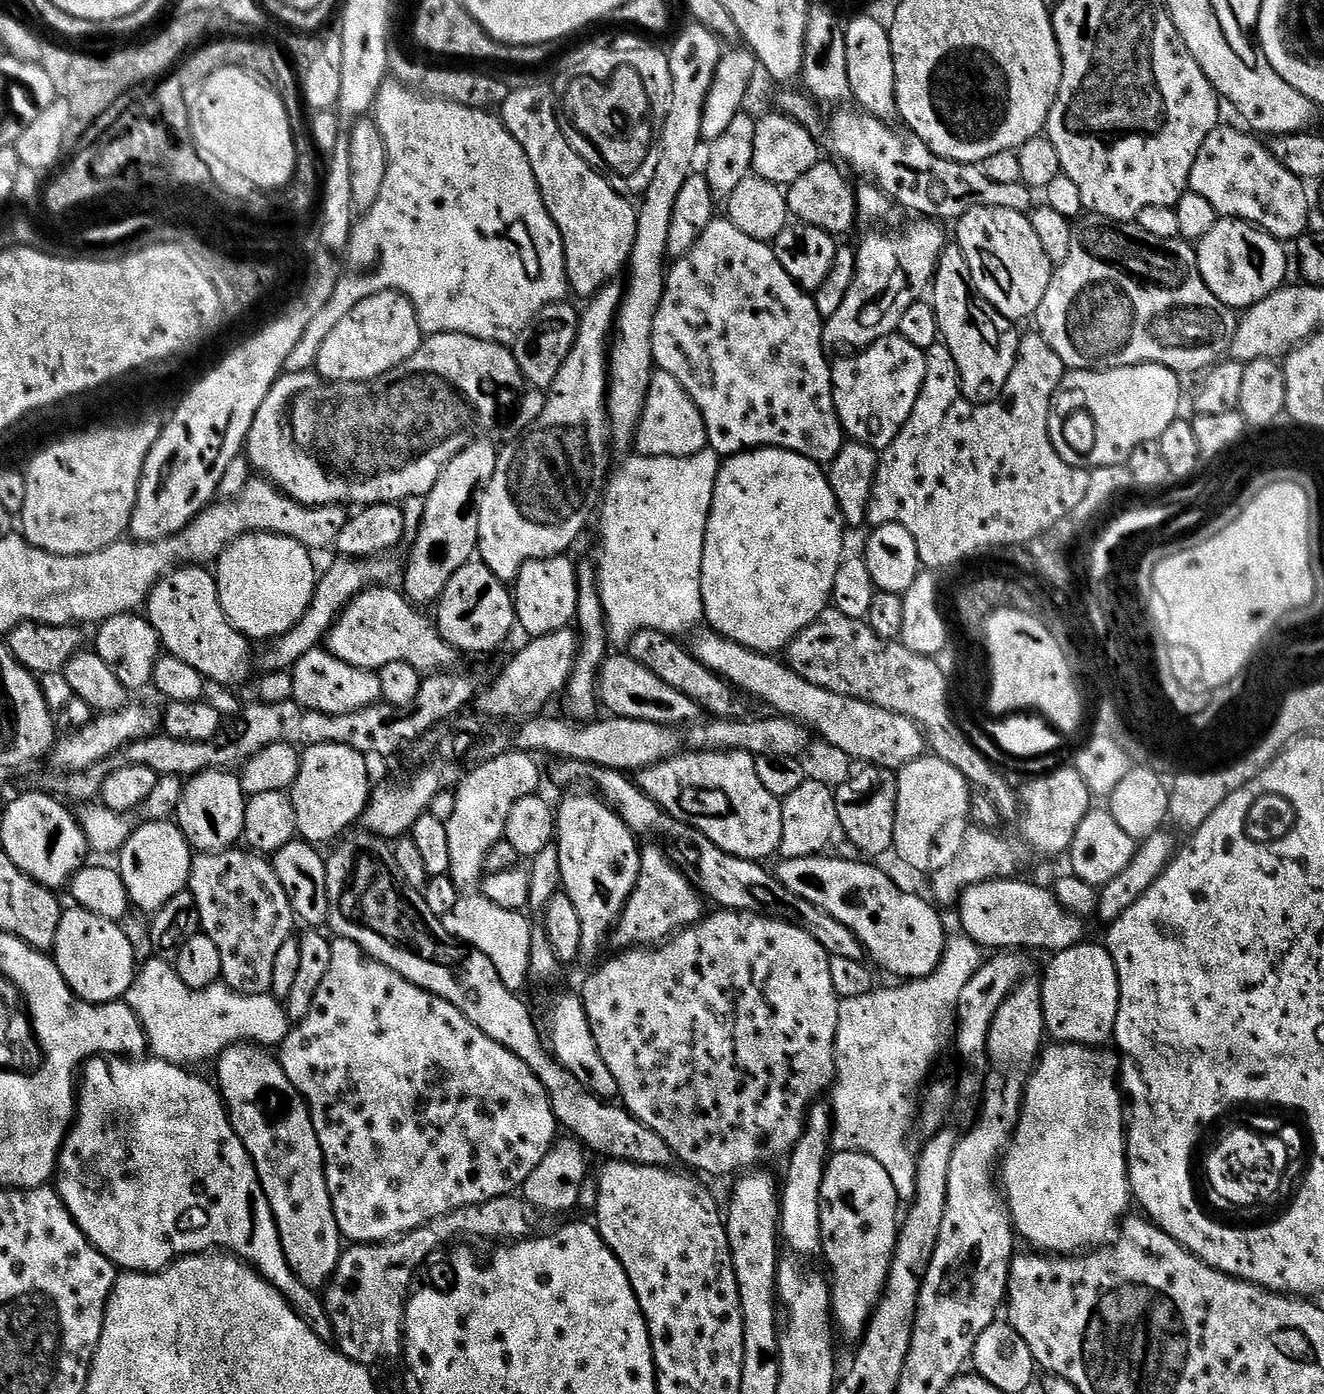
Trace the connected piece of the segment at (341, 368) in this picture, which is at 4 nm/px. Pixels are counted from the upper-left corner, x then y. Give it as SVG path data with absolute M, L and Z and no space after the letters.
M375 292L359 300L349 313L333 326L317 350L315 371L338 384L373 380L398 366L422 343L422 329L412 311L412 303L400 292Z

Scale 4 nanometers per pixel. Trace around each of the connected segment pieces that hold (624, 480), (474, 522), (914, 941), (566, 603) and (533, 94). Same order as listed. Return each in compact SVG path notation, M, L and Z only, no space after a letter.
M706 447L693 456L674 458L673 456L642 456L631 454L616 468L612 477L607 477L602 488L604 505L600 508L600 536L604 541L600 544L600 564L595 565L596 585L600 587L602 598L602 610L604 611L604 622L608 629L609 637L613 641L627 641L633 632L642 628L653 628L659 632L669 634L688 634L696 625L704 620L704 603L700 593L700 574L702 572L702 550L704 549L704 534L706 522L708 521L708 510L712 505L712 494L716 485L716 476L720 473L721 457L717 456L713 448Z
M479 438L473 439L462 451L457 454L454 458L450 458L450 462L445 466L442 470L442 474L438 474L438 478L434 482L432 488L429 490L427 496L423 497L422 504L424 504L424 508L422 510L422 518L420 520L420 526L418 528L418 532L414 538L414 542L412 544L412 548L410 550L410 554L408 556L408 562L406 564L406 568L402 570L402 576L404 572L404 585L402 585L402 590L404 594L408 597L409 600L412 601L413 604L417 606L428 606L424 604L431 605L435 603L441 593L444 590L444 586L446 582L460 569L464 564L467 564L469 560L473 559L475 552L477 551L479 540L478 540L478 514L480 513L480 501L478 499L478 493L481 491L483 485L488 483L488 480L494 474L494 470L496 469L496 457L498 455L497 445L492 445L488 440L479 440Z
M828 854L781 859L774 874L798 898L814 902L826 914L838 918L842 926L851 928L870 960L872 956L873 965L881 964L890 975L902 976L898 978L905 981L930 975L943 955L943 918L922 897L903 892L882 869L872 865L875 863L860 860L831 860Z
M561 554L547 556L541 560L527 560L516 575L516 618L519 627L524 627L529 637L545 636L573 623L576 614L576 577L574 564L571 564L568 558L567 555Z
M515 88L507 98L498 105L498 115L506 130L526 150L526 158L530 162L530 170L534 170L534 178L538 182L538 190L542 194L542 202L554 218L554 226L558 226L558 234L562 236L564 262L568 275L568 286L573 293L591 298L609 283L628 263L628 255L632 252L632 242L636 237L637 209L620 192L612 189L613 181L587 164L570 146L566 134L562 134L560 123L556 121L556 105L553 93L544 88Z

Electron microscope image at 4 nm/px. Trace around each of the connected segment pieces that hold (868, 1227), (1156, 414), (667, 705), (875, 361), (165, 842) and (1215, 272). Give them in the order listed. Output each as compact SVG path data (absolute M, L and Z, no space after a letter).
M837 1152L824 1165L824 1177L822 1178L822 1188L820 1190L820 1247L822 1256L828 1259L828 1268L832 1271L830 1276L830 1316L835 1327L848 1340L859 1341L863 1337L864 1329L868 1327L869 1320L872 1319L872 1310L876 1307L880 1293L884 1291L884 1283L888 1277L888 1264L892 1260L892 1251L896 1249L896 1233L898 1231L898 1212L896 1216L898 1201L894 1190L894 1185L881 1163L862 1152Z
M1135 364L1104 371L1069 371L1060 381L1059 391L1052 397L1052 412L1048 415L1050 438L1059 452L1067 453L1069 396L1084 404L1085 410L1092 415L1092 449L1088 452L1091 467L1127 465L1136 446L1151 440L1159 441L1160 436L1166 434L1170 422L1181 415L1180 380L1177 373L1161 364Z
M609 654L604 657L600 664L600 674L596 677L596 690L599 703L603 707L605 704L612 716L669 726L688 726L699 721L702 716L700 705L686 698L686 694L674 690L674 686L662 682L658 674L646 670L642 662L634 662L634 658L627 654Z
M885 334L867 348L859 349L855 354L848 354L845 360L832 364L832 397L840 424L853 441L866 444L873 450L883 450L890 446L893 438L902 430L906 418L914 408L914 402L922 390L926 376L925 349L906 342L898 334Z
M171 819L152 820L133 830L130 838L118 853L118 867L122 882L126 882L129 901L136 904L141 913L154 914L174 894L185 891L192 869L194 849L182 834L180 827Z
M1235 218L1217 219L1214 230L1206 234L1195 245L1196 265L1210 290L1218 299L1233 310L1243 310L1252 304L1257 304L1262 298L1266 298L1277 288L1285 283L1284 275L1288 272L1288 256L1284 253L1285 245L1275 240L1269 232L1264 232L1254 224L1248 224L1245 220Z

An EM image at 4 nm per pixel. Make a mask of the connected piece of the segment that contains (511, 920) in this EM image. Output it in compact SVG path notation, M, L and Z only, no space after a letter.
M472 894L461 895L460 900L454 902L450 912L443 916L444 929L464 944L482 950L482 954L486 954L486 958L490 958L490 962L494 962L494 970L498 970L498 978L502 978L502 982L506 982L506 986L510 991L520 992L523 989L524 979L529 979L530 976L528 954L530 952L530 942L532 941L532 931L530 923L528 924L527 918L524 917L525 913L523 911L502 910L502 906L494 906L494 902L490 902L490 898L486 898L482 894L468 895Z

